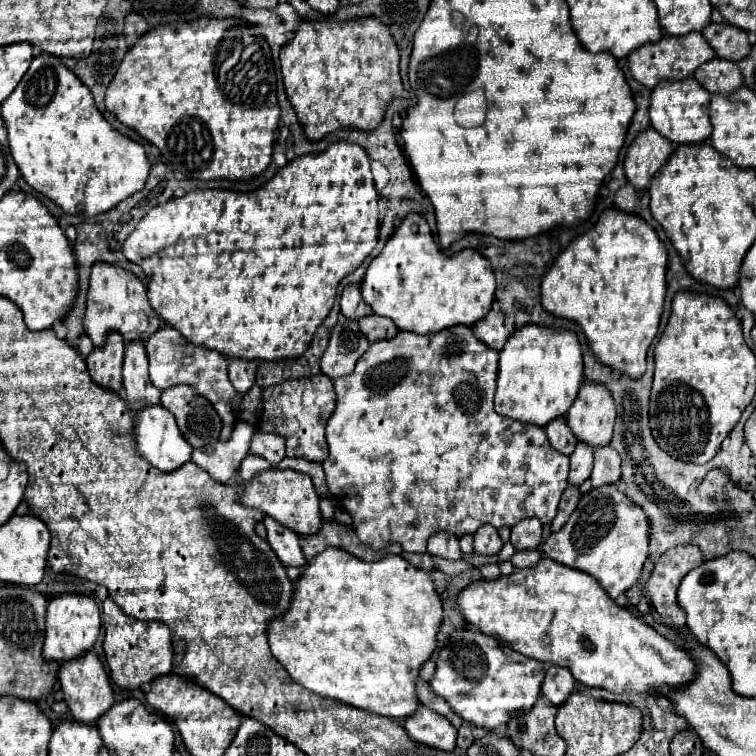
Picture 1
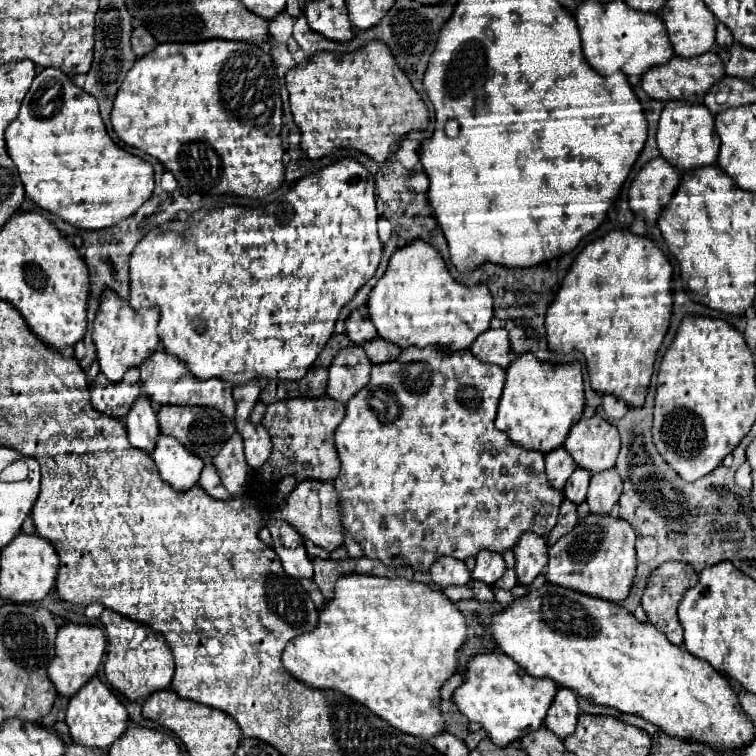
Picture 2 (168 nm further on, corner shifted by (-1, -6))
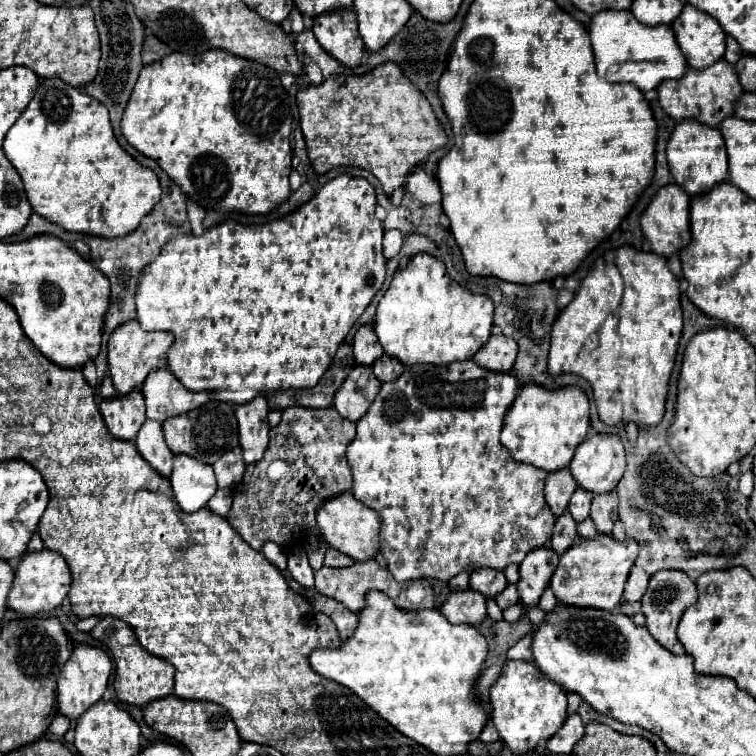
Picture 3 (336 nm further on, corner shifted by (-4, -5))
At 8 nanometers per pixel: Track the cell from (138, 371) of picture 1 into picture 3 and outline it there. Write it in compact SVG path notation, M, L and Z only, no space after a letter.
M147 419L141 427L141 431L137 433L135 439L137 451L143 455L143 459L157 471L161 473L161 477L169 479L171 477L171 461L173 461L173 453L171 449L167 449L165 437L163 437L163 429L159 421Z

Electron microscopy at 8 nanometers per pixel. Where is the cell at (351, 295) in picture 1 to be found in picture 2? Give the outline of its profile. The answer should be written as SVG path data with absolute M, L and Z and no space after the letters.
M354 310L348 318L346 318L346 334L354 344L364 344L366 340L372 340L378 336L374 324L370 322L370 318L362 316L358 310Z

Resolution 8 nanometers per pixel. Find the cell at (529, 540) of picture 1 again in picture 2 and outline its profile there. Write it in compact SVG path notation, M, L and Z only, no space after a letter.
M522 534L520 542L514 546L516 556L516 576L520 584L530 584L548 562L548 546L538 534Z

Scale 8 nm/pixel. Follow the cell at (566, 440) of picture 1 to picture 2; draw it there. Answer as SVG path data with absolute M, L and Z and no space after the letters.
M564 446L560 450L552 450L552 454L546 454L546 474L554 488L562 488L574 468L576 462L572 462L572 456L564 450Z

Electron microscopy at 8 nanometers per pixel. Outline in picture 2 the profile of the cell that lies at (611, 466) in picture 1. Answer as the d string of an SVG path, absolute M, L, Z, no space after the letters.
M614 468L600 474L592 474L586 502L590 504L592 512L608 514L612 506L618 502L620 494L622 494L622 482L620 482L620 474L616 474Z

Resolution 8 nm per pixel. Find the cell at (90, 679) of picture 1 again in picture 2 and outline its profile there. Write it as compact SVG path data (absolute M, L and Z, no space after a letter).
M96 676L90 678L70 700L66 708L66 724L70 728L70 736L74 742L92 746L92 748L110 748L110 744L126 730L128 712L120 704L120 700L112 694L112 690Z

